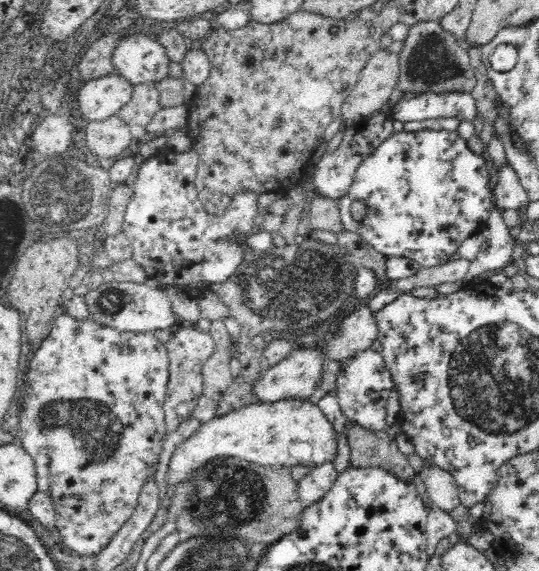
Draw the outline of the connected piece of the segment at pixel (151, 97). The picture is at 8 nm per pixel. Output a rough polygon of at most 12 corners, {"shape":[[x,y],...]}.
{"shape":[[155,83],[133,85],[116,114],[146,127],[162,108]]}

